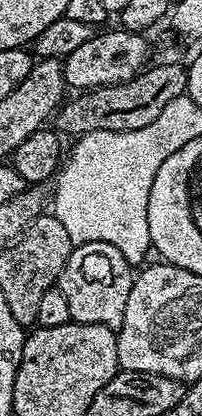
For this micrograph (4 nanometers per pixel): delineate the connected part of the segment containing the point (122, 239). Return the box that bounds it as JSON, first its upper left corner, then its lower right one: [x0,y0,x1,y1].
[52,94,186,265]

